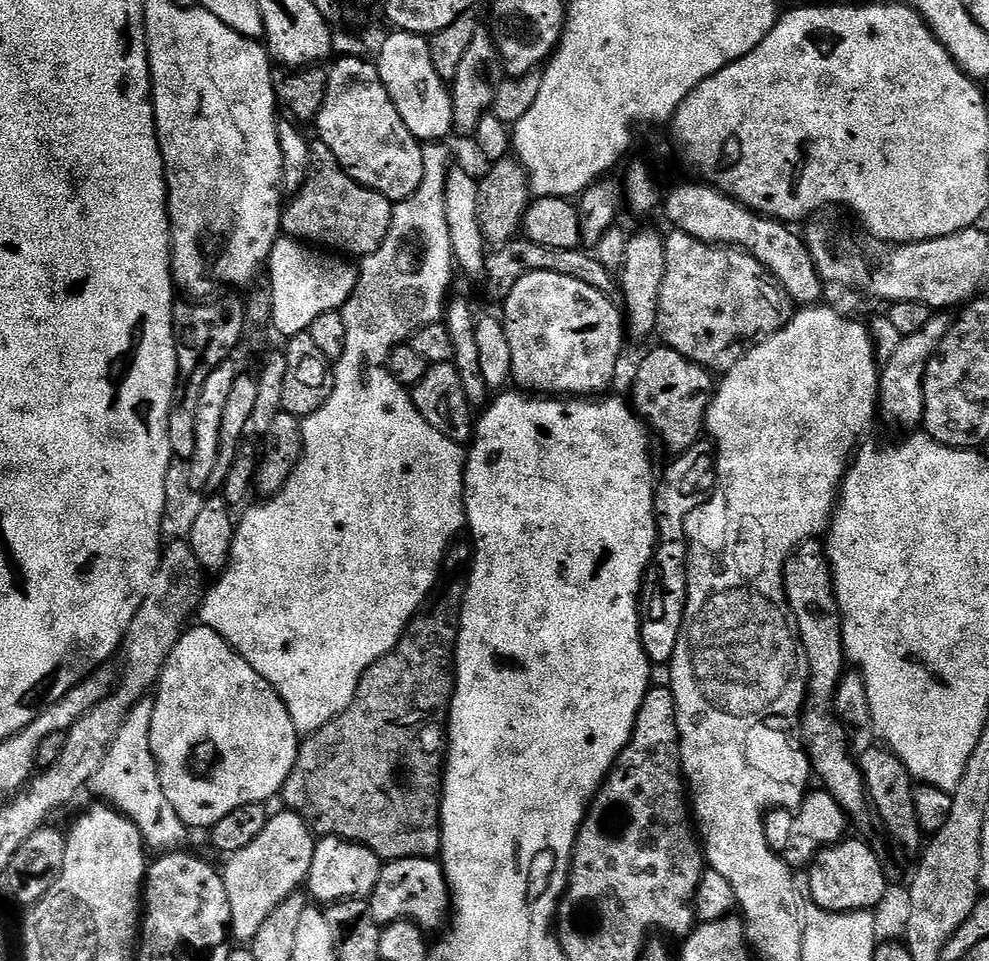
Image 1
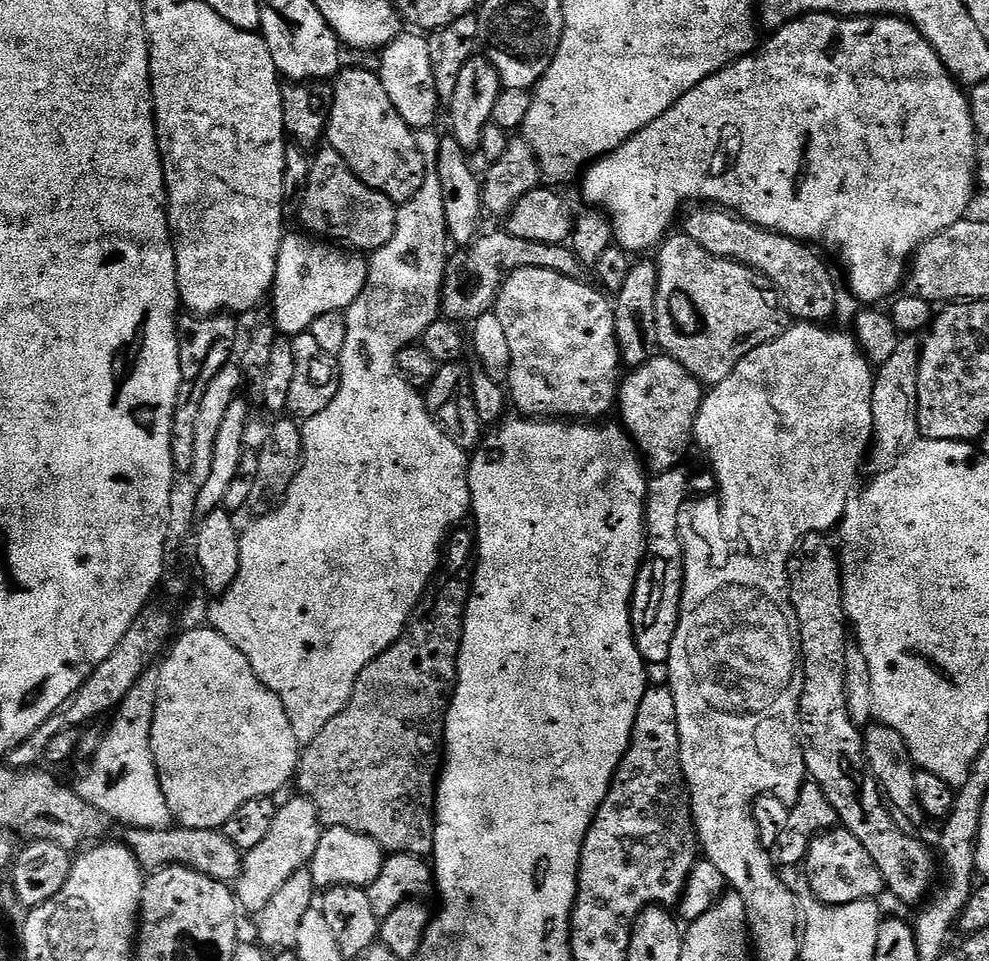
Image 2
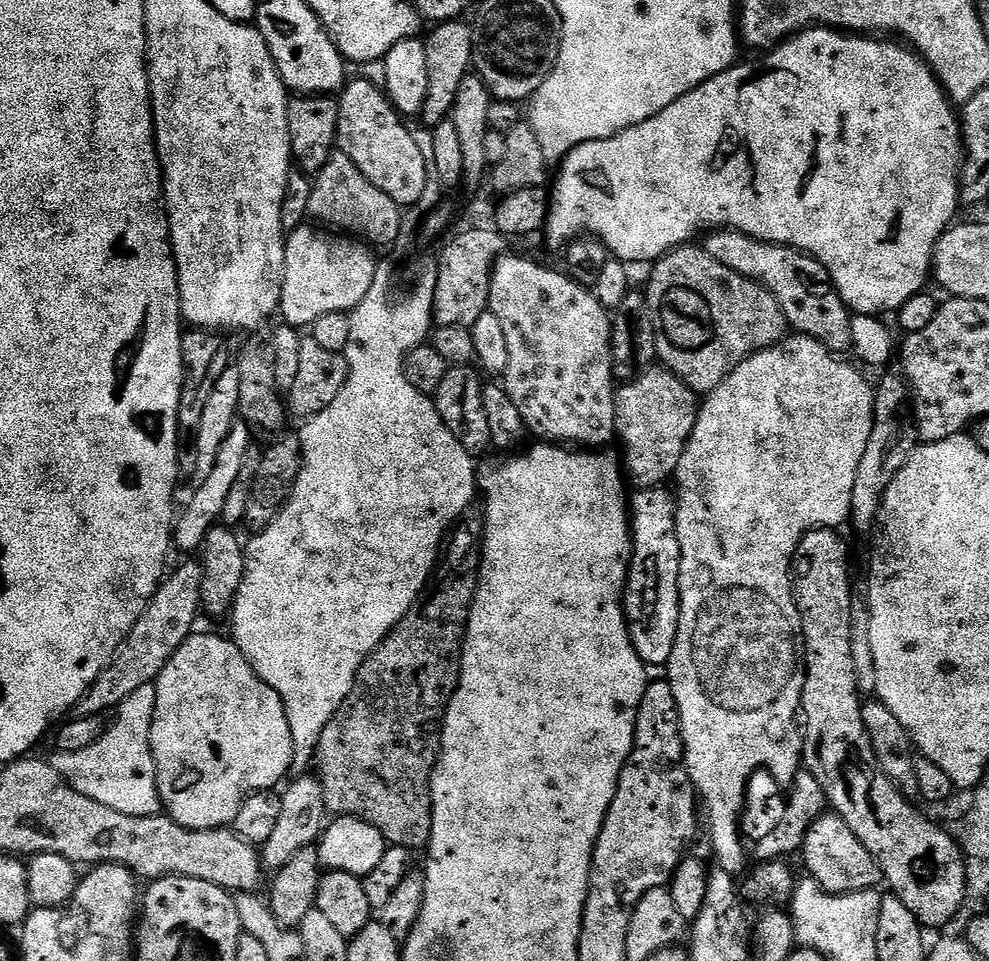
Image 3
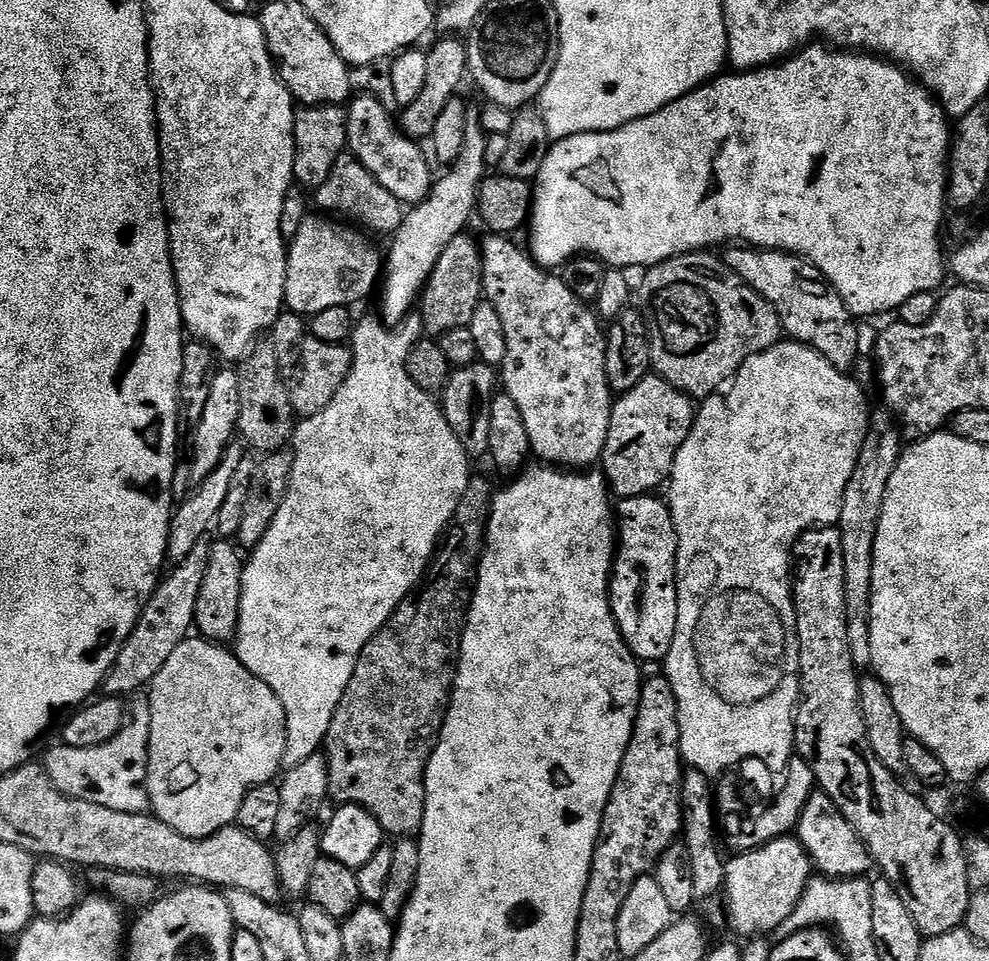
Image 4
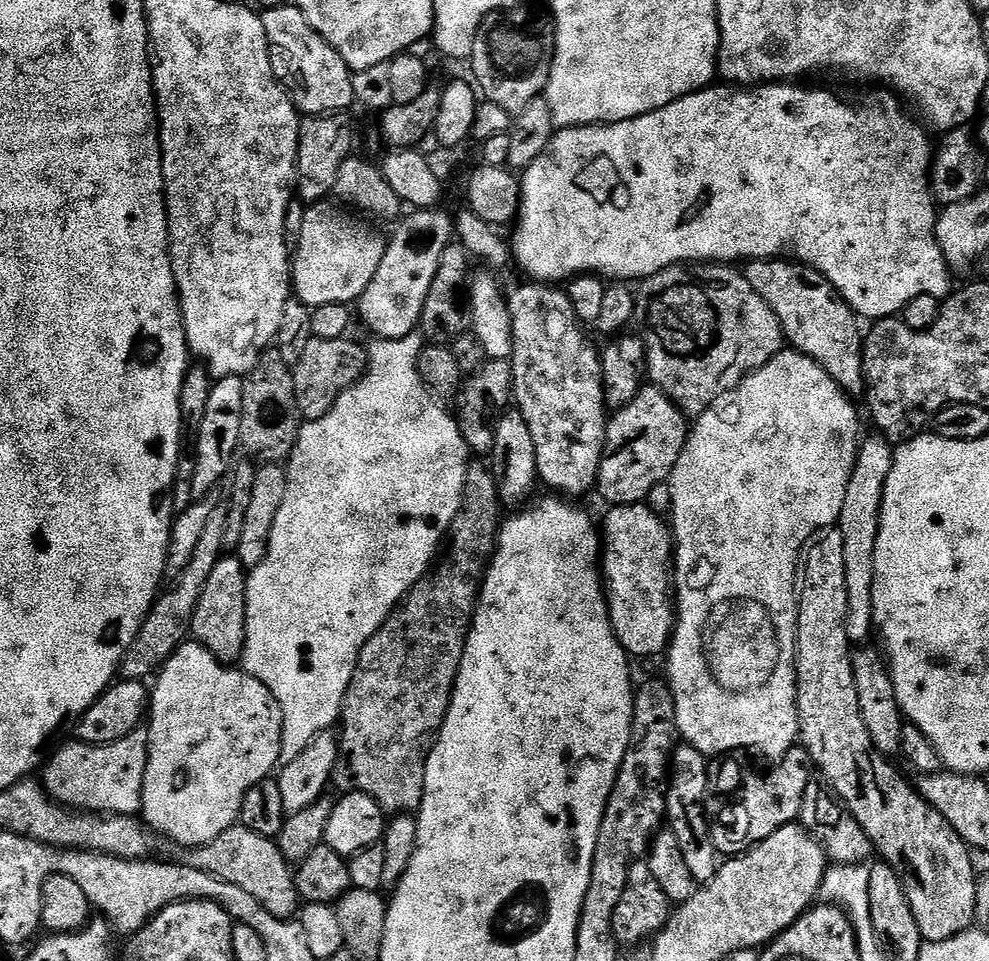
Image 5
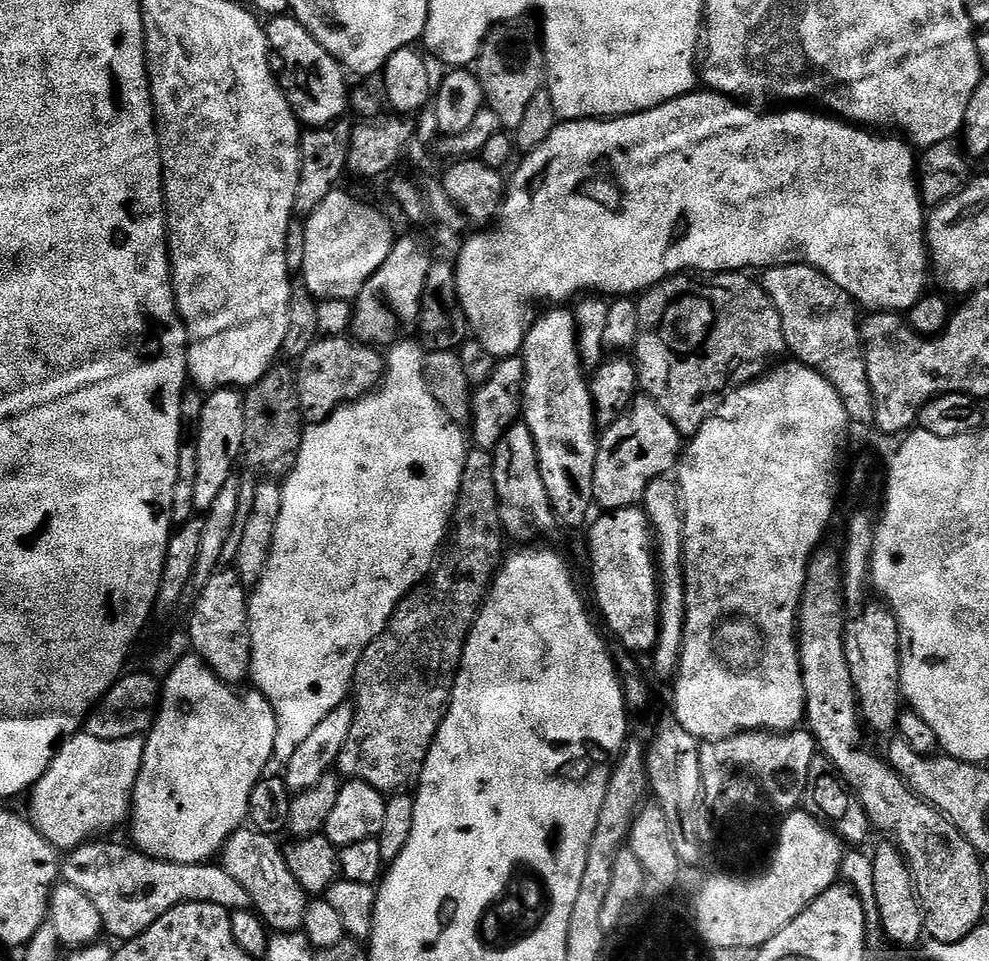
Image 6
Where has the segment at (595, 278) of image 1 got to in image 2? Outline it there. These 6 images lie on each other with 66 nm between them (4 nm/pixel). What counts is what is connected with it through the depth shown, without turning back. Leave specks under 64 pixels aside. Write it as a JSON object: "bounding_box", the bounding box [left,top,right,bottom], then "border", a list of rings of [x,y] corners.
{"bounding_box":[440,230,586,322],"border":[[[506,230],[500,232],[488,232],[477,235],[471,245],[463,250],[456,250],[448,257],[448,265],[444,271],[444,285],[440,295],[440,311],[449,320],[457,322],[474,322],[478,318],[489,315],[495,309],[498,290],[504,285],[505,276],[516,268],[533,268],[534,270],[554,270],[554,274],[562,274],[566,278],[584,280],[586,269],[578,262],[578,258],[573,254],[571,247],[567,243],[547,244],[546,242],[526,242],[526,238],[514,238]]]}

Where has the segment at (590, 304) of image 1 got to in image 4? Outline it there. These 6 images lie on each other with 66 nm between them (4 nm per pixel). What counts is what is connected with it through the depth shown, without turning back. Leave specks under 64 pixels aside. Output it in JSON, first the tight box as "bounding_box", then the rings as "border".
{"bounding_box":[479,234,614,470],"border":[[[488,234],[485,240],[479,241],[480,257],[482,258],[482,274],[484,275],[484,294],[483,299],[492,304],[498,310],[498,318],[502,318],[502,334],[506,338],[506,354],[503,364],[499,365],[498,376],[502,381],[503,391],[514,402],[518,402],[518,410],[522,413],[522,422],[526,422],[526,434],[530,434],[530,446],[532,447],[532,456],[537,461],[543,462],[548,466],[559,466],[564,470],[588,470],[593,467],[592,464],[601,459],[604,455],[606,446],[606,434],[610,430],[610,414],[614,403],[614,393],[610,382],[606,378],[606,346],[608,337],[606,335],[605,325],[599,316],[585,301],[579,300],[566,286],[566,282],[556,274],[553,274],[547,268],[541,268],[527,251],[524,252],[515,244],[515,239],[509,238],[504,234]]]}

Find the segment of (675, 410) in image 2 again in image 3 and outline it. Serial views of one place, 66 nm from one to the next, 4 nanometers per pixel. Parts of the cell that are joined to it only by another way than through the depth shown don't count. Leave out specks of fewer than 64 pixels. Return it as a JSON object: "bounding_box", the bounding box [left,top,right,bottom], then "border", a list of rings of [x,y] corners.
{"bounding_box":[616,366,698,490],"border":[[[653,366],[640,373],[639,376],[634,380],[630,380],[621,383],[616,390],[616,436],[618,437],[618,444],[620,440],[620,448],[624,451],[624,456],[622,455],[622,468],[626,473],[627,479],[630,481],[631,487],[633,489],[639,490],[641,488],[659,488],[661,486],[667,485],[669,481],[675,477],[676,467],[678,462],[682,458],[682,454],[686,450],[688,445],[688,439],[690,434],[694,430],[696,425],[696,414],[698,411],[698,396],[690,390],[690,386],[686,386],[686,382],[682,382],[682,378],[678,378],[672,372],[669,372],[667,368],[663,366]]]}

